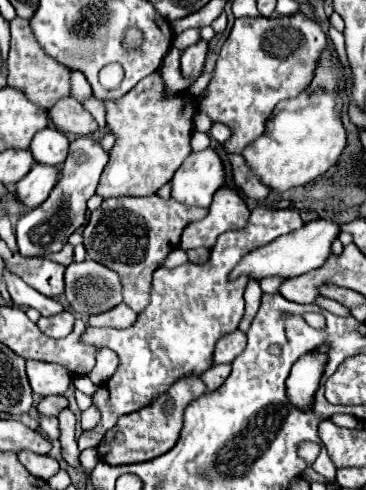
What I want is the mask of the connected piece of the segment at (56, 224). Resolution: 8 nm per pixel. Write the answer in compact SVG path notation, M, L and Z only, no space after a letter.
M78 137L70 143L68 157L50 197L40 207L22 215L16 223L16 239L20 241L20 251L24 257L44 257L60 251L68 243L68 237L86 223L86 201L96 193L96 185L106 163L108 151L104 151L98 141Z

